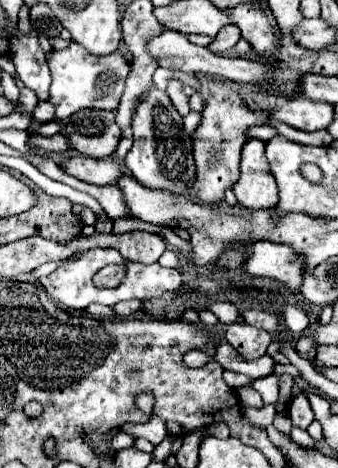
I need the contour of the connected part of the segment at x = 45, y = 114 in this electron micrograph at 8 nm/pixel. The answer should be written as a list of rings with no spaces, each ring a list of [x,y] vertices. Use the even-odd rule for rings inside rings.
[[[40,103],[38,107],[36,107],[36,111],[34,111],[34,119],[38,121],[38,123],[48,123],[48,121],[52,121],[56,115],[54,115],[54,109],[50,107],[50,103]]]

